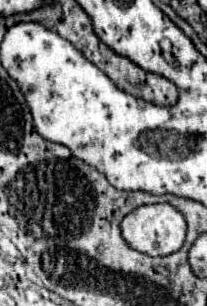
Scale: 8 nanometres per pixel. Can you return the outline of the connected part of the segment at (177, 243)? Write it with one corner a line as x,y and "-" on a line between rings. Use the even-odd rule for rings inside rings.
171,204
139,206
123,218
121,232
123,232
123,238
129,242
131,248
145,252
149,256
167,256
167,254
177,252
183,246
185,234
187,234
187,220

